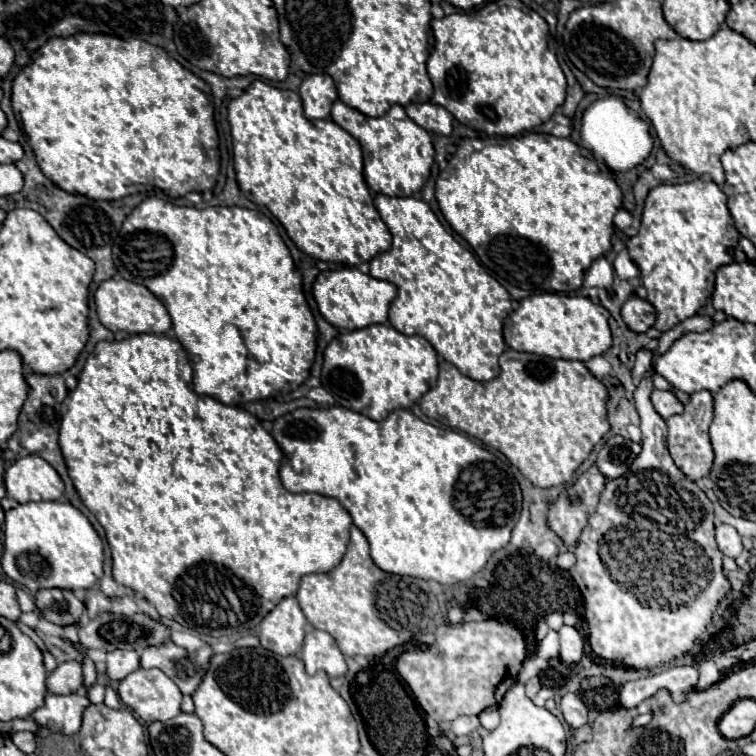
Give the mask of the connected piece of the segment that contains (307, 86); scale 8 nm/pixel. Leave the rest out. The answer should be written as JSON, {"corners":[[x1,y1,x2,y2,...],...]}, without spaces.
{"corners":[[315,74,303,80,299,88,303,100,305,116,311,120,327,120,331,116,331,106,339,98,333,78,327,74]]}

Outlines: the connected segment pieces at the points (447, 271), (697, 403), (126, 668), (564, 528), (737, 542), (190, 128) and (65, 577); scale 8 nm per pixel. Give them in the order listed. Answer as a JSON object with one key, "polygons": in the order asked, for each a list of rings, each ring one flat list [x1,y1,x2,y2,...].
{"polygons":[[[385,194,375,196,375,208,379,210,383,222,389,226,393,244,389,252,371,260,371,276,397,286,399,294,389,306,389,324,403,334,417,334,427,338,439,356,459,368,461,374,487,382,501,374,499,356,505,350,503,322,513,312,511,298,507,290,491,278,475,256,461,246,437,220,431,208,417,198,389,198]],[[707,390,691,394,691,400,685,404,685,412,667,418,667,428,669,428,667,448,673,462,685,474,687,480,697,482,699,478,711,472,711,466,713,466,713,448,709,442,711,420,713,420,713,396]],[[113,650,107,654,107,676,111,680,123,680,141,666,135,650]],[[589,470,569,490,561,492,549,508,547,522,565,544,575,544,579,540,589,514,597,508,605,484,607,478,601,472]],[[715,522,715,538,717,538,717,546,725,556,737,558,743,552,743,544,741,544,741,536,739,532,723,522]],[[80,33,69,36,69,38,51,38,39,50,35,50,31,58,33,60,13,80,11,102,13,102,15,114,19,114,19,118,21,118,23,132,27,134,29,144,35,152,37,166,61,190,71,192,71,194,83,194,93,200,121,200,129,194,139,192,137,188,141,184,161,188,169,198,181,198,193,190,203,192,203,190,215,186,215,176,219,172,221,156,219,156,219,134,217,134,215,118,213,118,213,104,209,100,211,88,199,76,195,76,191,70,183,68,175,58,167,56,165,50,147,46,145,42,141,42,137,38,121,40,117,36,107,34]],[[27,502,5,512,5,552,1,568,9,578,27,586,35,596,41,588,65,588,65,590,87,590,95,586,103,576,103,542,87,516,69,502]]]}

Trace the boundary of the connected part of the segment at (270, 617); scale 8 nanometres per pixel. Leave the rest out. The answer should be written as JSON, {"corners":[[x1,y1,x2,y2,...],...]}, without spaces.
{"corners":[[287,596,263,618,259,638,267,650,277,652,279,656,295,656,301,652,305,628,307,618,299,602,295,596]]}

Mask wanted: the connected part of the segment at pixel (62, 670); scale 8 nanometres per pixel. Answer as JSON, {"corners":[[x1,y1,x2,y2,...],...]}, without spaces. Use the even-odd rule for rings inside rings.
{"corners":[[63,662,47,676,47,690,53,694,73,694,83,686,81,662]]}

